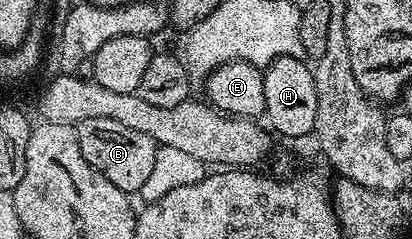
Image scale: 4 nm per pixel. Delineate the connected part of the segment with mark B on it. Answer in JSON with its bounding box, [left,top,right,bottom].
[75,117,157,193]

